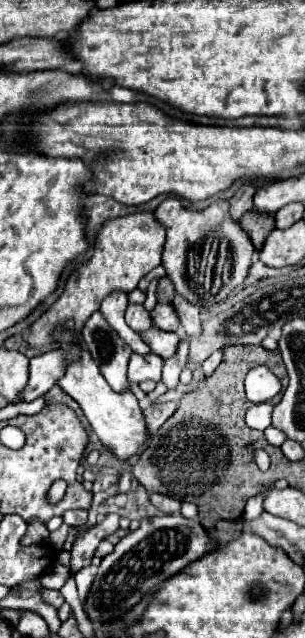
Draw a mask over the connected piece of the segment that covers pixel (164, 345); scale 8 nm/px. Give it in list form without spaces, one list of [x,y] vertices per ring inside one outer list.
[[[157,327],[147,329],[145,333],[141,333],[141,339],[151,347],[151,351],[163,359],[173,357],[181,337],[177,333],[169,333],[169,331],[161,331]]]

